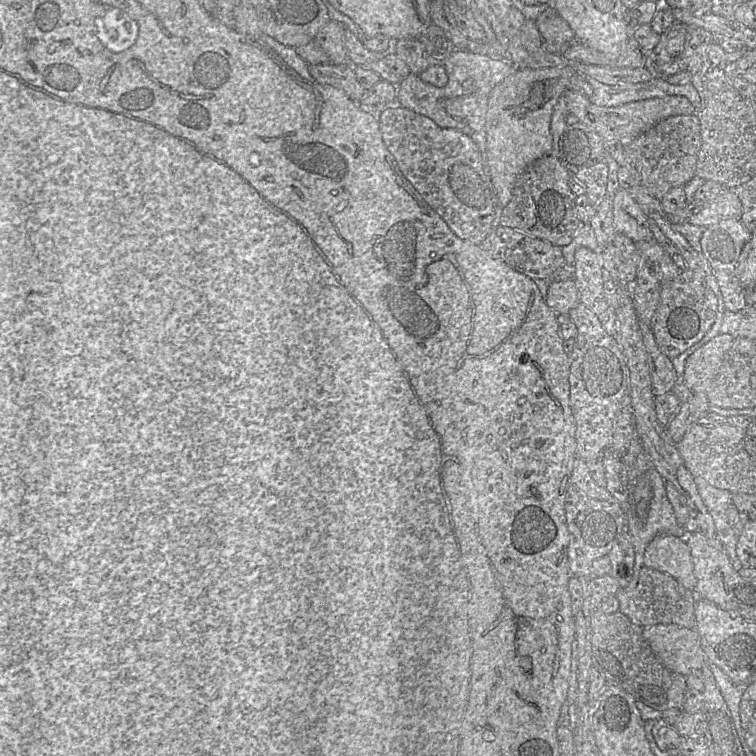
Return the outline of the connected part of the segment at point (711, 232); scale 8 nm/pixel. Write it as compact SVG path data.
M726 219L705 227L701 251L714 272L727 270L740 276L749 251L751 232L741 220Z

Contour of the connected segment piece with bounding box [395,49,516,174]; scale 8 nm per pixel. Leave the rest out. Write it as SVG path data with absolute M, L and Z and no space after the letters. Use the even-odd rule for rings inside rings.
M453 50L443 63L448 81L443 87L436 87L423 82L416 74L409 73L397 84L395 103L433 120L441 128L454 128L469 136L482 155L482 163L486 174L486 133L485 118L488 99L492 89L501 83L516 68L505 60L495 60L486 55ZM471 80L470 87L462 85Z

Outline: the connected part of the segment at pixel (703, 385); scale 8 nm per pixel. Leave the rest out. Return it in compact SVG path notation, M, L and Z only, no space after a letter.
M719 334L687 359L682 380L692 393L710 392L734 339L730 334Z

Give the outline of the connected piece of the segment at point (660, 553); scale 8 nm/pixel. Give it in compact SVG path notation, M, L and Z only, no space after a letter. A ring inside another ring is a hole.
M670 534L656 536L646 548L644 566L669 574L688 590L694 591L697 586L694 563L686 538Z

